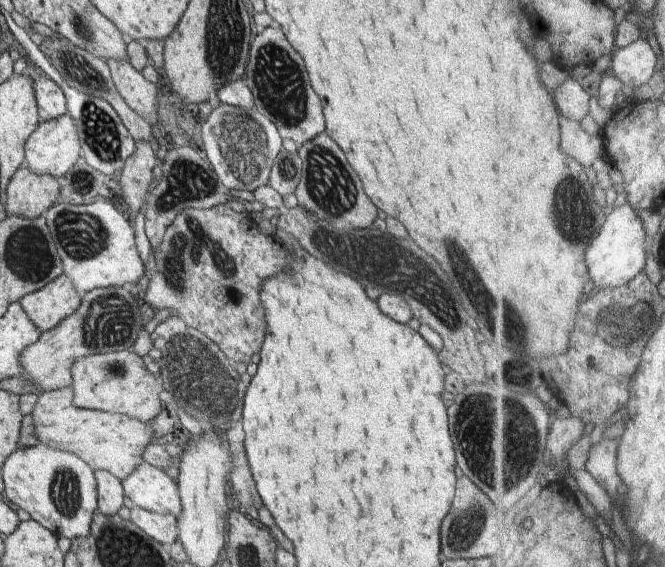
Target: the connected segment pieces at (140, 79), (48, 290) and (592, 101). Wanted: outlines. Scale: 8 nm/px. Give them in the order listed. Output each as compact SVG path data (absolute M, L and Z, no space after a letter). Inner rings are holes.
M109 60L107 64L118 94L124 99L124 102L136 114L147 120L150 126L155 127L158 122L156 84L146 80L141 71L136 70L130 62Z
M62 274L44 288L27 294L19 302L28 318L43 333L56 328L64 318L74 314L80 306L81 297L76 292L72 280Z
M572 76L558 87L558 104L562 108L561 112L568 118L582 122L594 112L596 101L597 99L590 96L590 92L582 86L582 81Z

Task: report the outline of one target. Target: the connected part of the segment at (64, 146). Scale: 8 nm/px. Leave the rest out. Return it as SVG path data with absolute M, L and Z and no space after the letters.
M66 113L54 120L39 122L36 130L28 136L24 144L23 166L30 168L34 174L50 174L54 177L62 177L72 170L78 158L81 156L80 138L76 132L76 122L70 114Z

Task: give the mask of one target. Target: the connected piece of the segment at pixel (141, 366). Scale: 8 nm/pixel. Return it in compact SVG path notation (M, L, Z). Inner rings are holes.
M123 350L112 354L85 356L76 360L72 366L72 402L80 408L125 414L130 418L150 423L162 410L158 394L163 387L156 379L145 365L143 357L134 351Z

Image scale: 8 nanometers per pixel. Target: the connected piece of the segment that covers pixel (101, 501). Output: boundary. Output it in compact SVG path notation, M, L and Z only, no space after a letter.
M95 470L97 482L97 510L106 516L114 516L122 508L124 490L122 482L108 471Z

